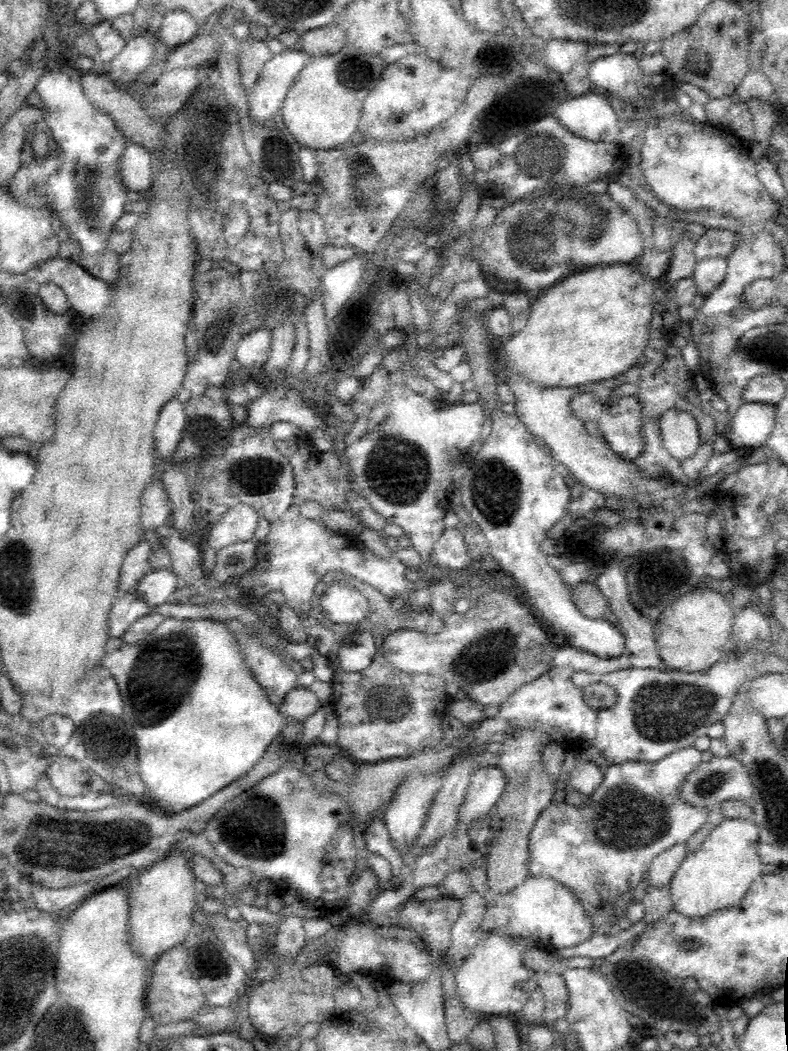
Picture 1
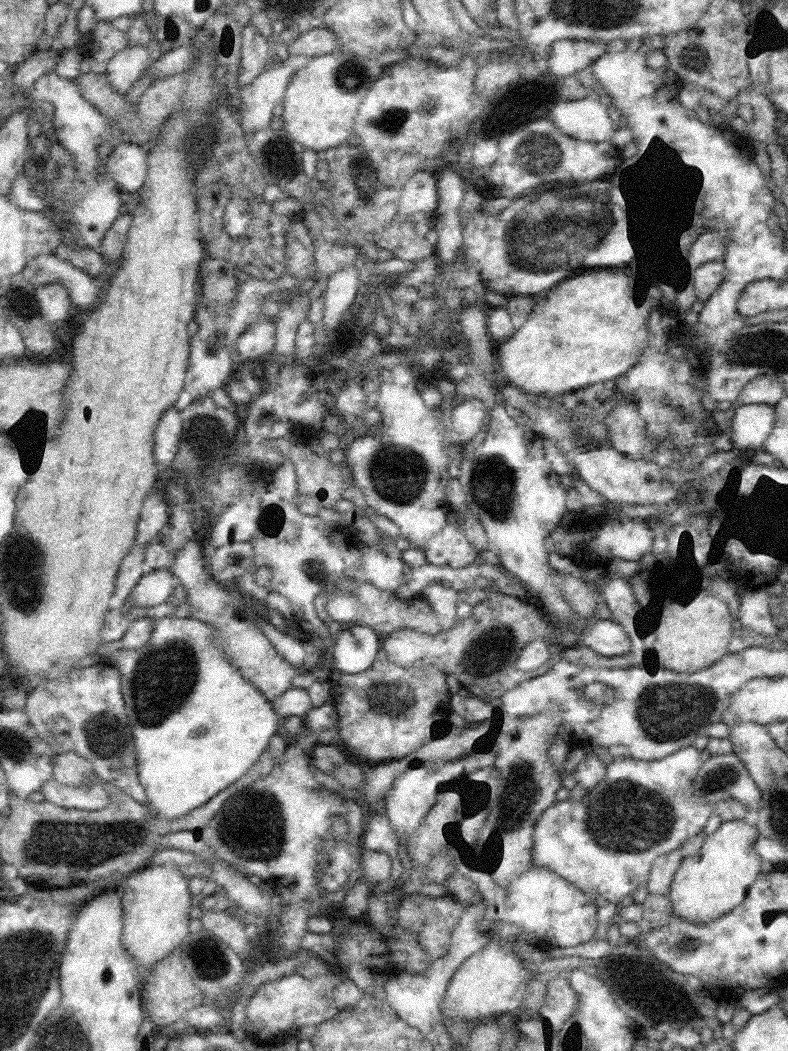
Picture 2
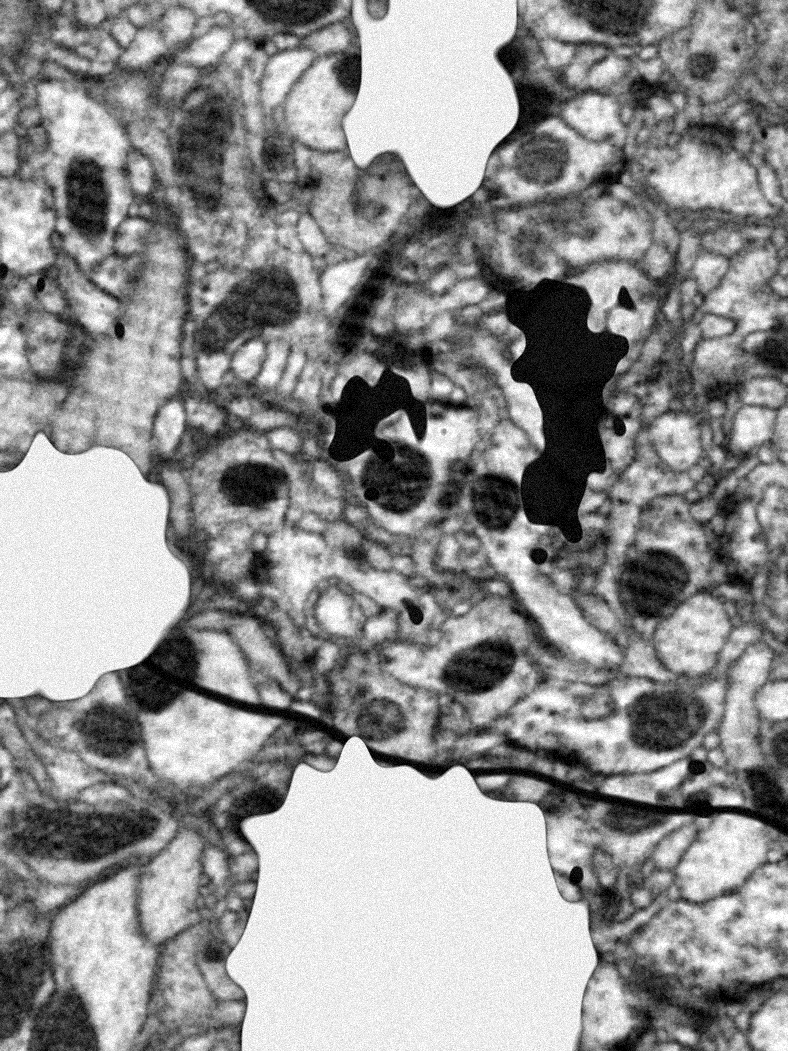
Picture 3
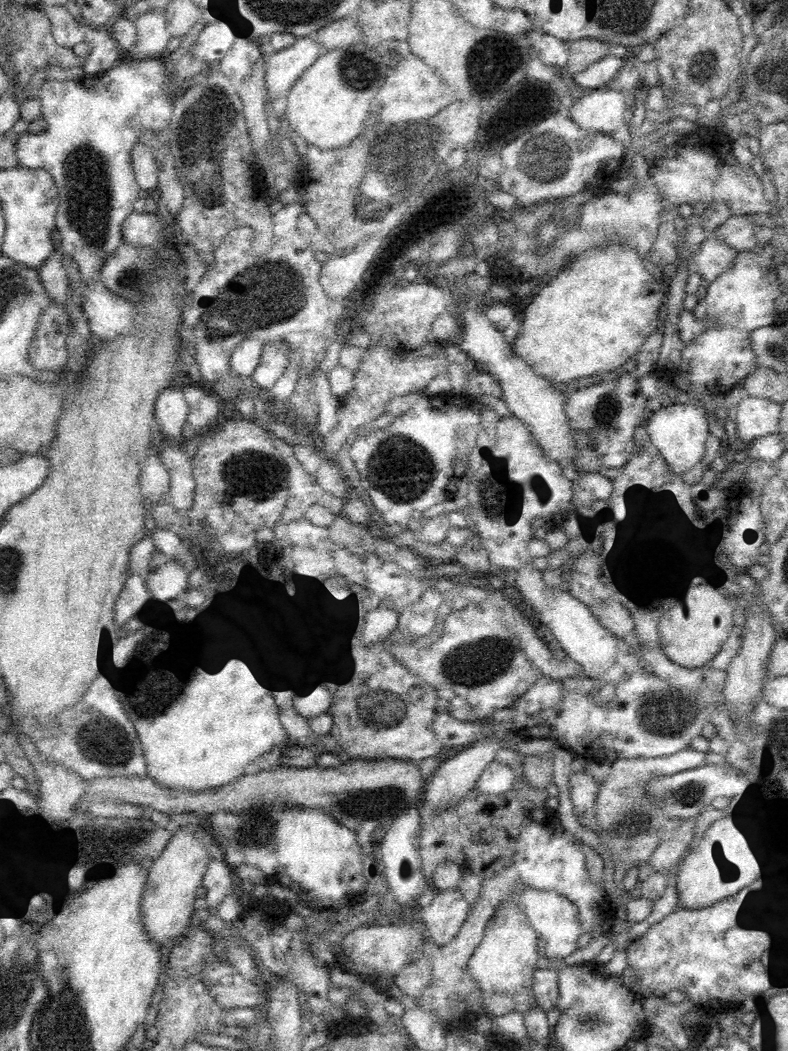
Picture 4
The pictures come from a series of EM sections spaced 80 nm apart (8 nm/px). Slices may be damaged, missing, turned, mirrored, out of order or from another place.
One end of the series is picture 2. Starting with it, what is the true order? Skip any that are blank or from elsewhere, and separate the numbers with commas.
2, 1, 3, 4

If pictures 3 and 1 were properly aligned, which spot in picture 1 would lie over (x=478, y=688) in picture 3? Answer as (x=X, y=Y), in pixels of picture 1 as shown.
(x=481, y=680)

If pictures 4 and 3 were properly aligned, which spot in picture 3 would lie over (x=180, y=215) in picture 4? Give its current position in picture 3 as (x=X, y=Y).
(x=179, y=219)

